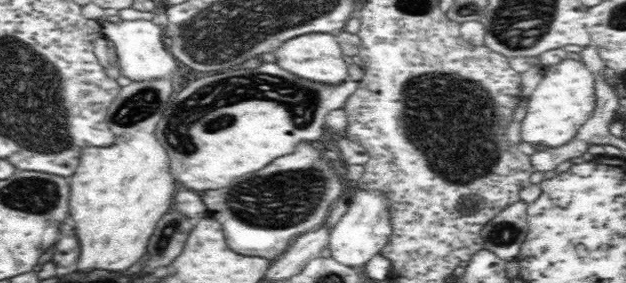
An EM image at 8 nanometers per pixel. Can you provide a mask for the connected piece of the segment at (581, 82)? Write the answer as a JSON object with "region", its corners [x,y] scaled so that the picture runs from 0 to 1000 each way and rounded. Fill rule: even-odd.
{"region":[[[912,205],[867,240],[867,279],[839,353],[842,399],[831,470],[839,505],[885,523],[915,495],[925,452],[947,406],[952,375],[950,276],[931,216]]]}

